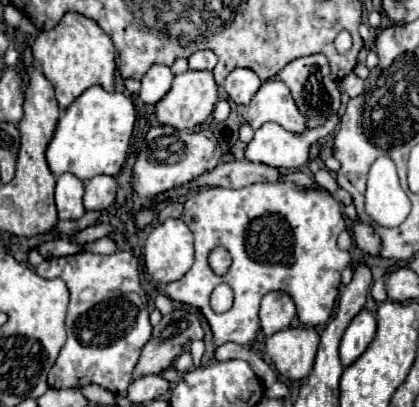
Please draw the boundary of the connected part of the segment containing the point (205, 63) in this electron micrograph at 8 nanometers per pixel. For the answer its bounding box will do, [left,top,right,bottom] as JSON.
[189,51,217,69]

